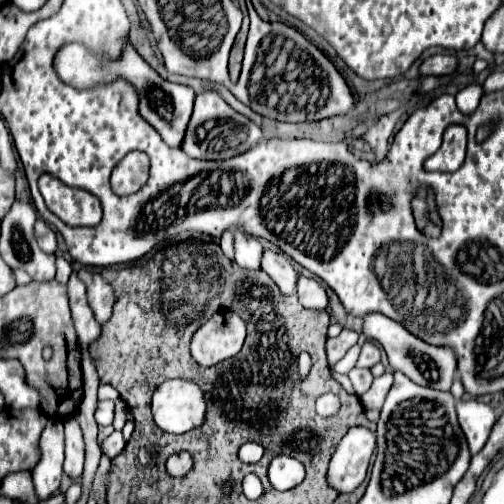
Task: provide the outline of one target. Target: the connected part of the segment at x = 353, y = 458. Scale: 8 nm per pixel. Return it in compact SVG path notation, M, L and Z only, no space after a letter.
M351 428L339 442L327 470L327 482L339 494L353 494L367 476L367 468L377 442L367 428Z

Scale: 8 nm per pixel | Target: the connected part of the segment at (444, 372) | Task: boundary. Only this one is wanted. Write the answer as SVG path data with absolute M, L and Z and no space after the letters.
M367 314L363 316L363 336L367 340L377 340L389 358L391 368L397 372L403 372L409 380L413 380L419 386L429 386L435 390L449 390L455 378L457 362L455 354L451 348L437 348L437 346L427 346L427 342L421 342L417 336L413 336L409 330L405 330L399 322L383 316L383 314Z

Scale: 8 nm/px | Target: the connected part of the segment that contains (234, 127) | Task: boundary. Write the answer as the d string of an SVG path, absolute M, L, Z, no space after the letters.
M207 90L197 94L195 98L195 108L187 124L181 150L187 156L199 158L199 160L225 160L241 152L247 152L251 146L259 142L259 138L261 138L261 128L255 122L235 112L215 90Z

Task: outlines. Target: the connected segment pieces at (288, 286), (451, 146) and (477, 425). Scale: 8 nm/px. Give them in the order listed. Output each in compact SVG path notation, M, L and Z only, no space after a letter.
M265 248L263 250L263 258L261 258L261 268L273 278L273 282L279 286L279 290L283 294L293 294L295 292L297 272L295 272L295 268L289 262L285 252L279 252L279 250L273 250L273 248Z
M453 124L445 130L441 148L425 160L425 170L439 170L439 172L455 172L465 160L465 146L467 146L467 132L463 126Z
M461 400L457 402L457 418L459 418L459 424L465 432L465 438L467 438L467 444L469 444L469 452L471 456L477 454L489 434L491 434L491 428L495 424L495 412L489 404L485 402L477 402L477 400Z

